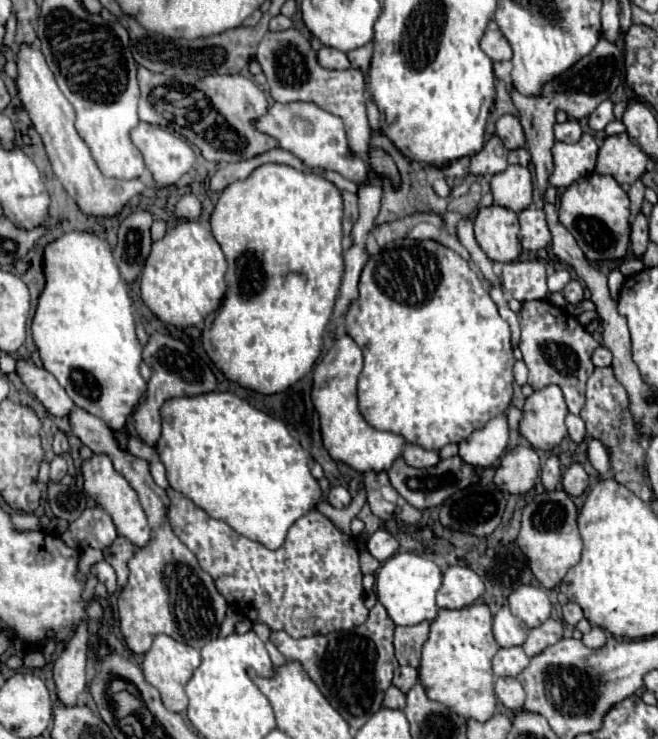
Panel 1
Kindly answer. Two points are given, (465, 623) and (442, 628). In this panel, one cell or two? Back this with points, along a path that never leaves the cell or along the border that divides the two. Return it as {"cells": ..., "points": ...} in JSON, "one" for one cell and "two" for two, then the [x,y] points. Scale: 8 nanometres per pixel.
{"cells":"one","points":[[454,625]]}

